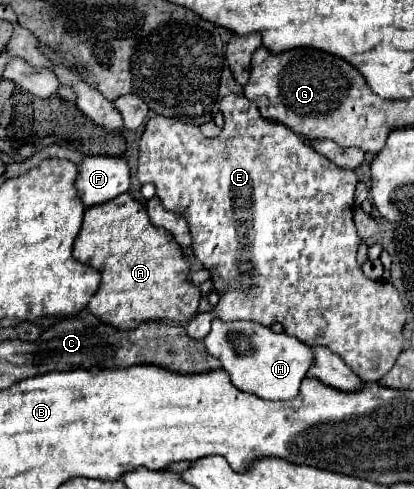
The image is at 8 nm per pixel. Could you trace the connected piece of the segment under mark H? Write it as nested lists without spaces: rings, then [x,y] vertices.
[[[214,319],[204,345],[212,357],[220,359],[224,371],[230,375],[230,381],[240,391],[262,399],[294,399],[300,393],[300,383],[314,361],[310,345],[304,345],[292,335],[274,333],[270,327],[254,321],[224,323]]]

